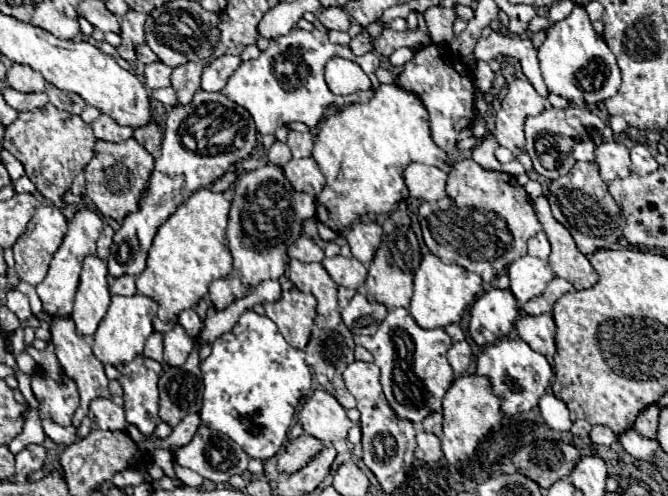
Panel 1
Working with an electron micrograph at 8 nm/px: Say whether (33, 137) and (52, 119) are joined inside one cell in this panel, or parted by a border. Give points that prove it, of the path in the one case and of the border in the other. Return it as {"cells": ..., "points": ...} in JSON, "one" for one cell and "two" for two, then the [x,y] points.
{"cells":"one","points":[[36,125]]}

